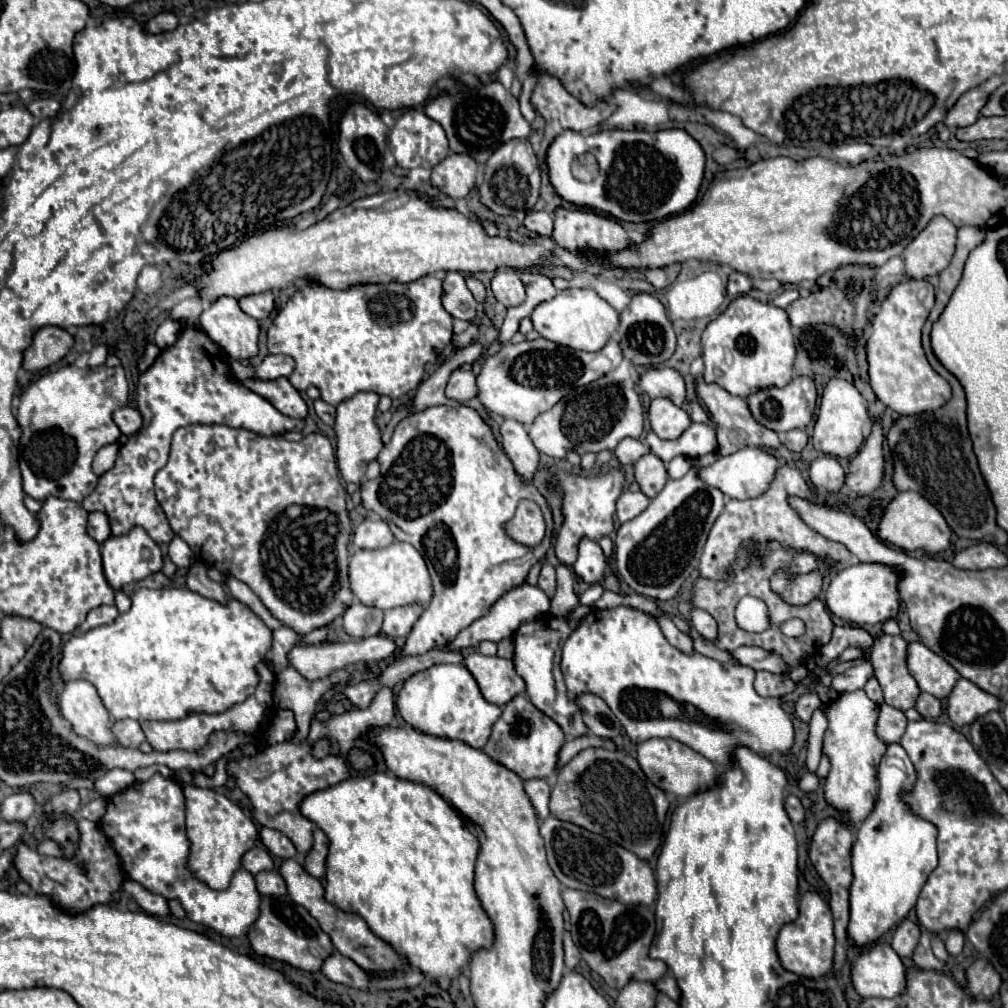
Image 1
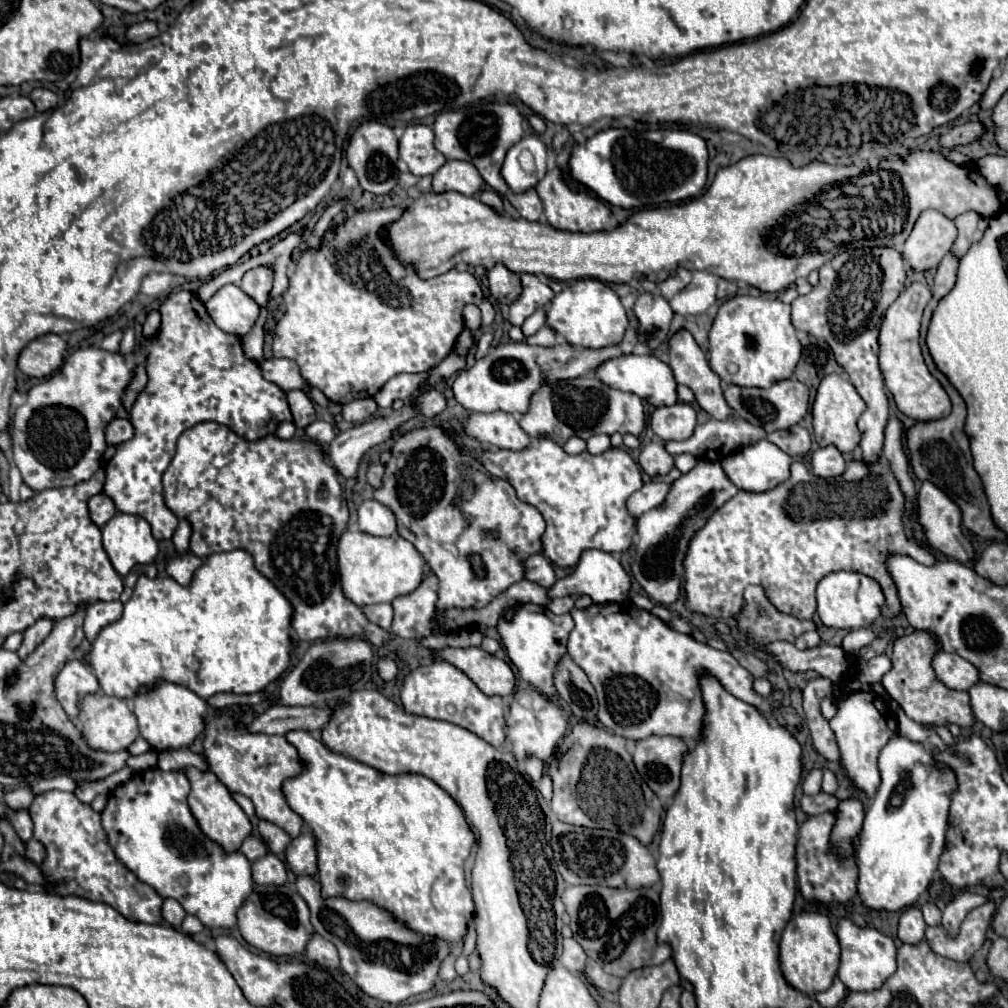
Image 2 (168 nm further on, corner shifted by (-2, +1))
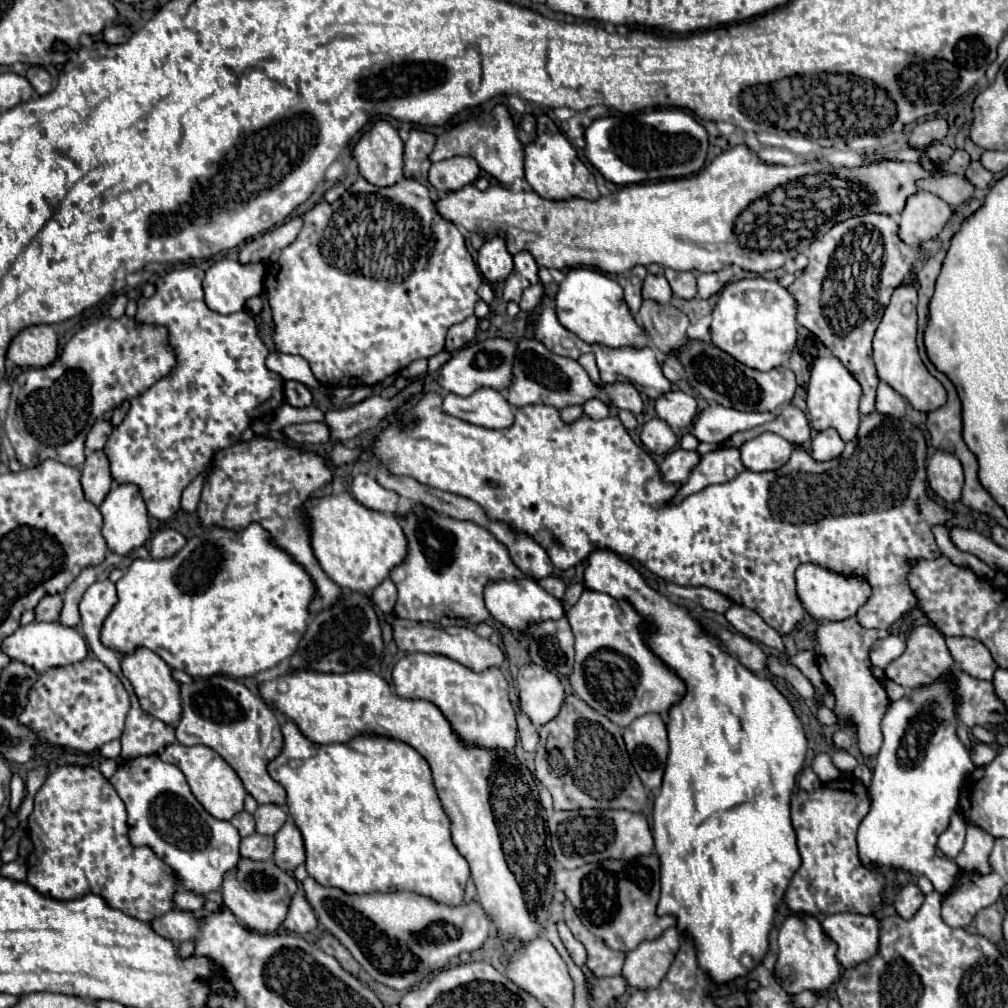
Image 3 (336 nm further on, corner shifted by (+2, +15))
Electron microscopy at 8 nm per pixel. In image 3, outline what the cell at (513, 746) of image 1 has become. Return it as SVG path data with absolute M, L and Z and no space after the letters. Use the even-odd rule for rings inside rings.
M526 663L518 671L518 699L524 713L532 719L536 727L554 719L564 703L564 687L548 669L536 663Z

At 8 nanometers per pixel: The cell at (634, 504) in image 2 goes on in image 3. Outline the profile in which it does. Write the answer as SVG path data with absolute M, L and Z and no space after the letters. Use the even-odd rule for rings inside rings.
M674 449L666 455L666 459L660 463L660 473L664 481L668 483L684 483L690 477L690 471L700 463L698 451L686 451L686 449Z

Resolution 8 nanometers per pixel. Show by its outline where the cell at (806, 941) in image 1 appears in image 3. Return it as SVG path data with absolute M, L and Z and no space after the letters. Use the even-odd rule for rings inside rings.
M790 915L782 923L780 933L778 933L778 961L776 961L776 967L774 967L774 977L780 983L780 987L790 995L802 993L806 989L826 991L840 977L840 963L836 959L836 945L834 945L834 941L830 941L824 935L820 923L814 917L810 917L810 915Z

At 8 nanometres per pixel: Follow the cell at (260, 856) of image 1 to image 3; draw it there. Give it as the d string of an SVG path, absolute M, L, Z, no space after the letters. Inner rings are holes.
M240 811L240 813L236 813L236 815L230 819L230 823L238 829L238 833L240 833L242 837L252 835L252 833L256 831L256 827L254 827L254 817L252 817L248 811Z

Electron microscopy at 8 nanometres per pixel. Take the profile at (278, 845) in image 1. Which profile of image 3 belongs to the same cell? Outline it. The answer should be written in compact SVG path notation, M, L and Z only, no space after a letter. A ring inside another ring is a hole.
M258 805L254 811L256 831L262 835L274 835L286 821L286 809L280 805Z

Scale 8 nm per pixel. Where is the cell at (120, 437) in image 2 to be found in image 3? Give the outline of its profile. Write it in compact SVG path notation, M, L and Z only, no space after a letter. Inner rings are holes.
M98 419L98 421L92 425L90 433L86 435L86 449L90 449L90 451L104 449L104 445L106 445L110 433L112 433L110 423L104 421L104 419Z

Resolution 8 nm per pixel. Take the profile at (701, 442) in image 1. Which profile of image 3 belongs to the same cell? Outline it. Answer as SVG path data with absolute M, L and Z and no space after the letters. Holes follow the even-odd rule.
M716 405L716 407L704 409L696 417L690 433L696 435L698 441L702 443L724 443L734 433L764 425L766 421L772 421L774 417L776 417L774 413L758 413L758 411L742 413L736 409L726 409Z

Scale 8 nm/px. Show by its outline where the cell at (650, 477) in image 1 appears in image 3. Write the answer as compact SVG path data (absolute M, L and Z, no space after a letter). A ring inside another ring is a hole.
M658 417L644 423L640 439L646 445L646 449L656 455L666 455L668 451L672 451L678 445L678 437L674 435L674 431L666 425L666 421L662 421Z

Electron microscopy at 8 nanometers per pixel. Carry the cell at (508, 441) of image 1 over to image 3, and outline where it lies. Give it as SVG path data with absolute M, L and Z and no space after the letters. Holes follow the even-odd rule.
M490 387L476 389L470 397L458 397L454 393L448 393L444 397L442 409L448 415L488 429L506 429L514 423L512 407L500 391Z

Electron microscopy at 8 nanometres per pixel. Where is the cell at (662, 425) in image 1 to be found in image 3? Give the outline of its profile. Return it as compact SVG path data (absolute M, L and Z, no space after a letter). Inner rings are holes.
M670 391L656 401L656 413L674 429L688 429L696 417L696 399L684 391Z

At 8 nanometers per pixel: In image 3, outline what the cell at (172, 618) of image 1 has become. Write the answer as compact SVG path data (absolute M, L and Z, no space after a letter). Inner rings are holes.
M250 523L242 531L214 525L188 539L174 557L136 559L116 581L116 591L118 603L102 625L102 643L106 647L120 655L132 653L136 647L148 647L162 655L172 669L188 671L190 677L228 675L232 679L252 677L290 659L306 633L308 605L316 597L316 585L306 569L276 547L270 533L258 523Z

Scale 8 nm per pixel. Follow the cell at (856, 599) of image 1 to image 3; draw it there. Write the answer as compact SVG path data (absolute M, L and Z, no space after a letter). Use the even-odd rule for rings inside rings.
M806 563L796 569L796 593L798 593L798 599L804 607L804 611L808 615L812 615L814 619L818 619L818 621L822 621L822 619L824 621L844 621L844 619L856 615L856 611L868 601L872 589L866 583L866 579L862 579L862 577L856 577L856 575L844 577L840 573L822 569L814 563Z

